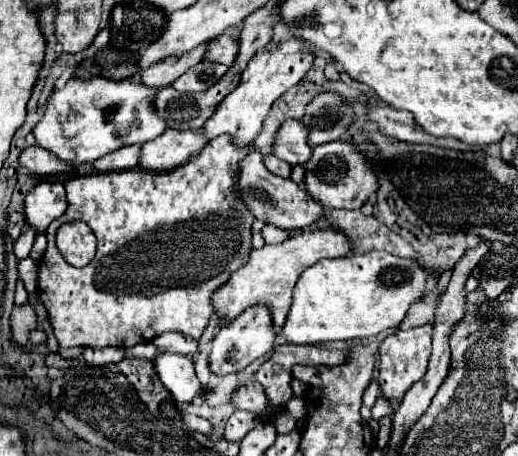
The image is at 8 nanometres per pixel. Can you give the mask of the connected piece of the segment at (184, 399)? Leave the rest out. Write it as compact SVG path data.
M163 353L155 357L153 363L159 373L159 379L179 403L191 403L209 391L209 387L197 379L195 365L189 355Z

